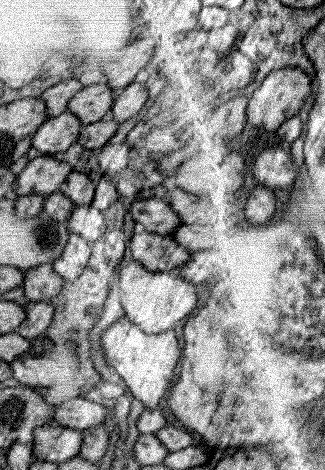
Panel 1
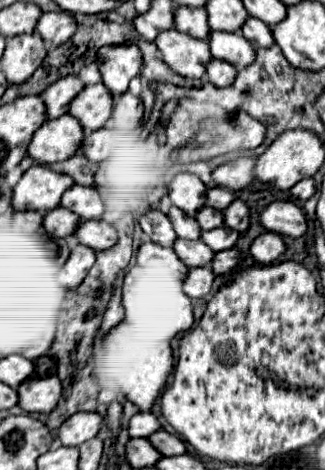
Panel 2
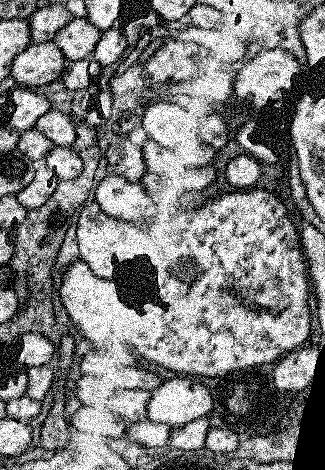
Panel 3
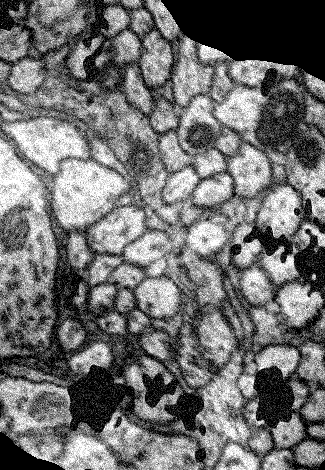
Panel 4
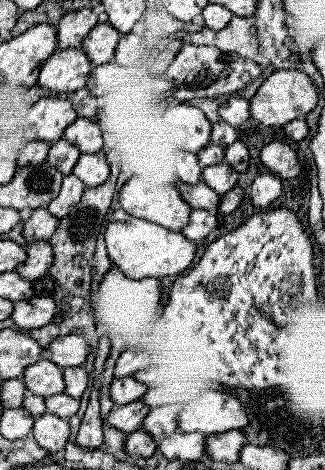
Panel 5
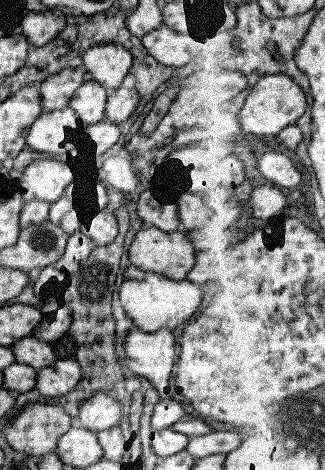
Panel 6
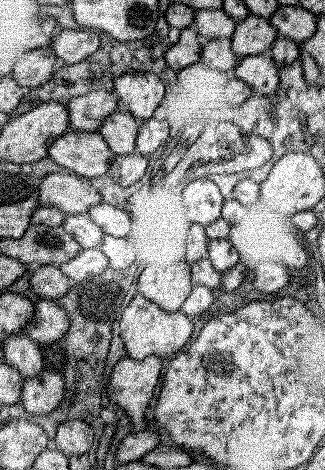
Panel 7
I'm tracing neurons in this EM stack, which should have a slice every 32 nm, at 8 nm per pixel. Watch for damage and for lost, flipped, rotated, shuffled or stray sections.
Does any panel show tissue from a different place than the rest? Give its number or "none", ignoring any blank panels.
none

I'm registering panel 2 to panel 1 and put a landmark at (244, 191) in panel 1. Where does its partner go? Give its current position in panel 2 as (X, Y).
(248, 232)

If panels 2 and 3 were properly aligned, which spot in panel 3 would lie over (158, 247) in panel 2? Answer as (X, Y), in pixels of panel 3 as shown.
(120, 181)

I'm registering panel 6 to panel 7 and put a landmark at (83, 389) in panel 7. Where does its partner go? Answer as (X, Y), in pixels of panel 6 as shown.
(104, 366)

